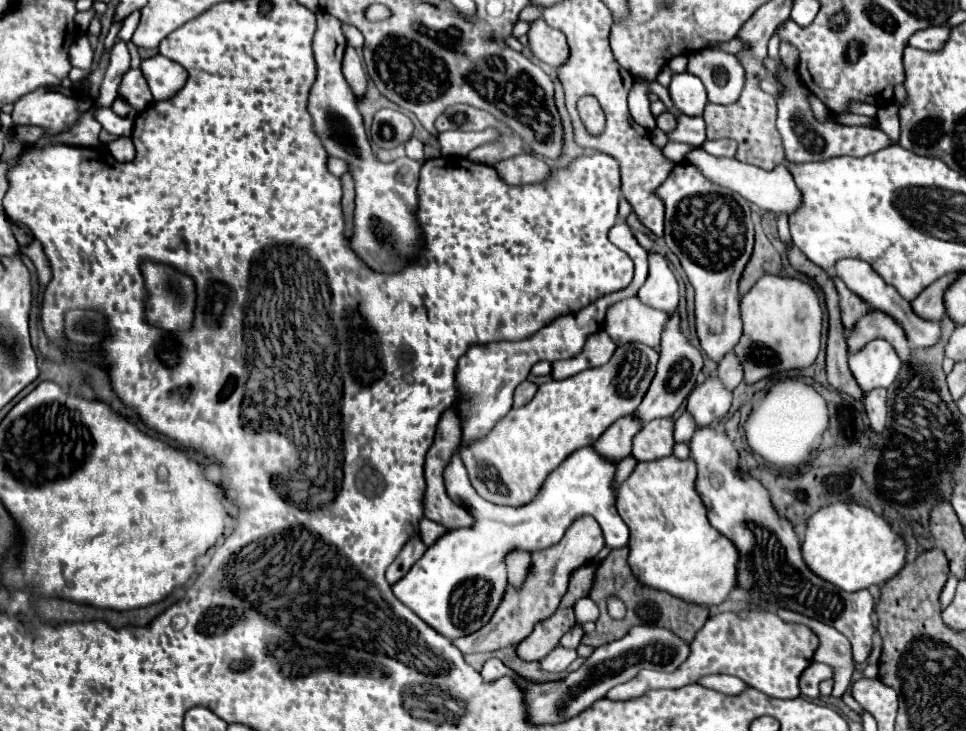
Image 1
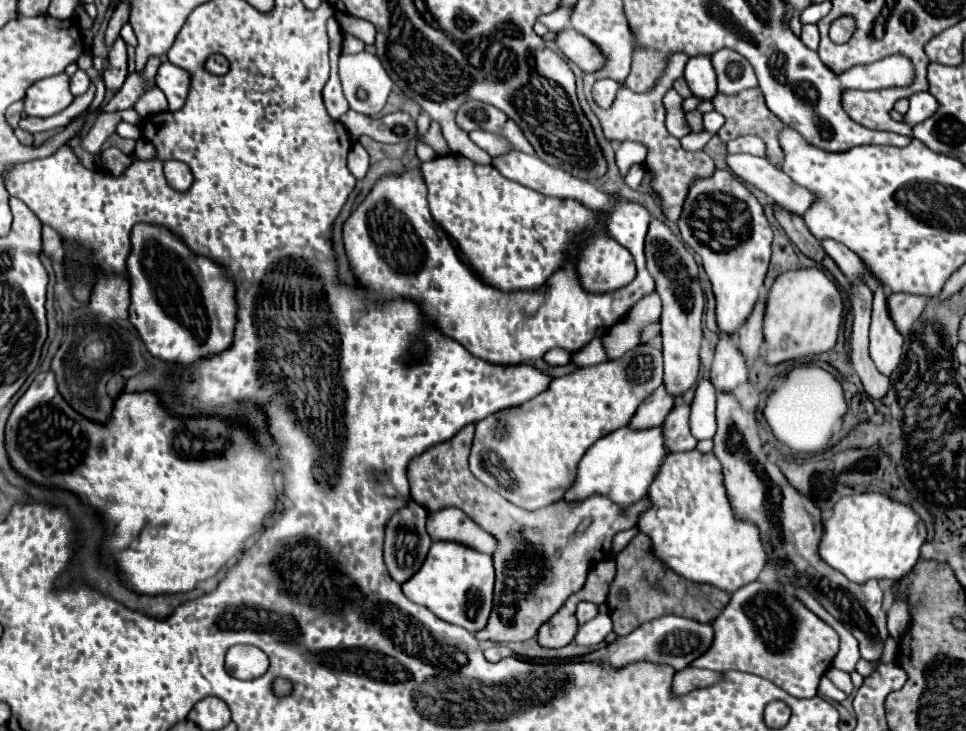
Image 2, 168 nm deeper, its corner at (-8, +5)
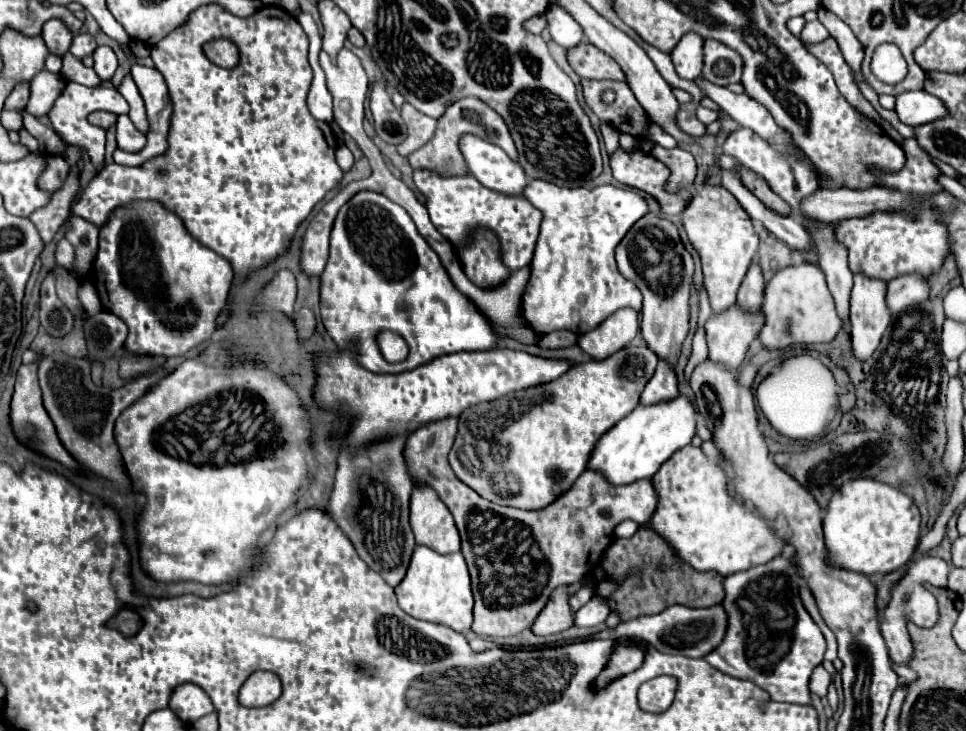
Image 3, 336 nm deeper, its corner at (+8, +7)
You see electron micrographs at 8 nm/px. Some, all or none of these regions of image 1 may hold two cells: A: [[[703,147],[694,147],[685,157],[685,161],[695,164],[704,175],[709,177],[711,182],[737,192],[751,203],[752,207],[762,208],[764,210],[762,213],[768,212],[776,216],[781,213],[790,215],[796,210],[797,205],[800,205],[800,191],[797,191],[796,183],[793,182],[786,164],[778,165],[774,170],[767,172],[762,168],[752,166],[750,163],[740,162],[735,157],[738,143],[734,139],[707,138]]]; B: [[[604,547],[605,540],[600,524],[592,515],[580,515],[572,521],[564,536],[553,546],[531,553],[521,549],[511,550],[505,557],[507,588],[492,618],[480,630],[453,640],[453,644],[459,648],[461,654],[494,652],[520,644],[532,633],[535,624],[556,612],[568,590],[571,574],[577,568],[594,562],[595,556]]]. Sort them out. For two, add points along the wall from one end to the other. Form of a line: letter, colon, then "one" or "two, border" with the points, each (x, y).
A: two, border (702, 148), (716, 156), (734, 157)
B: two, border (530, 553), (529, 570), (523, 582), (518, 586), (508, 583)

